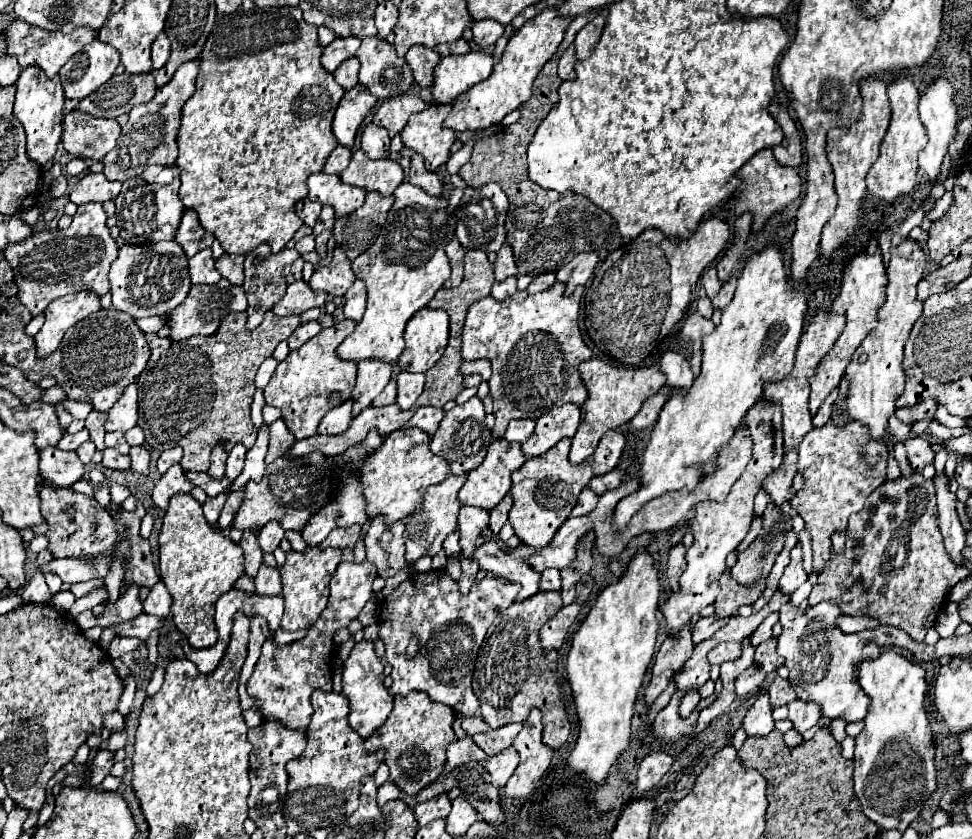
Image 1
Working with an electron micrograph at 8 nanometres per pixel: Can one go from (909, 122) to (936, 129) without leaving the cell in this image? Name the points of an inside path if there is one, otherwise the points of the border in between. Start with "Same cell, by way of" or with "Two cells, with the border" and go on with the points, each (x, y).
Two cells, with the border (920, 92), (918, 112), (921, 121), (925, 126), (925, 131), (928, 137), (927, 146), (919, 153), (918, 156), (918, 170), (920, 173)

